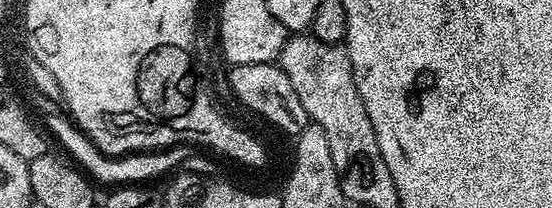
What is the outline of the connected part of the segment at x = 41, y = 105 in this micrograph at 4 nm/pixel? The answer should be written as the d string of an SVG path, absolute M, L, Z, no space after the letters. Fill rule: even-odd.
M32 92L32 105L45 117L44 126L57 137L58 141L70 152L67 152L96 182L123 185L126 183L145 183L167 171L172 172L175 166L187 160L192 148L187 145L175 145L160 151L129 153L114 157L98 150L87 135L66 115L56 111L56 102L37 92ZM99 180L99 181L98 181Z

